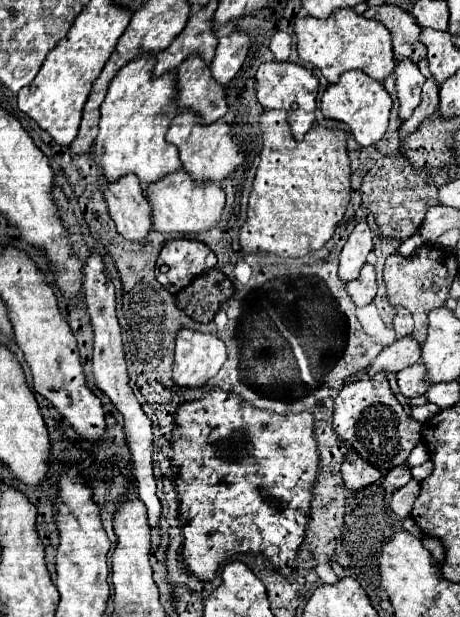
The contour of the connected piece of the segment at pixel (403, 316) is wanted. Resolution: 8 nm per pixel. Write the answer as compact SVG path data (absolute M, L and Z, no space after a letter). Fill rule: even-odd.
M397 307L397 315L395 315L395 319L393 319L393 325L395 325L397 339L401 339L401 337L405 337L405 335L411 335L411 333L413 333L413 317L411 317L409 309Z

